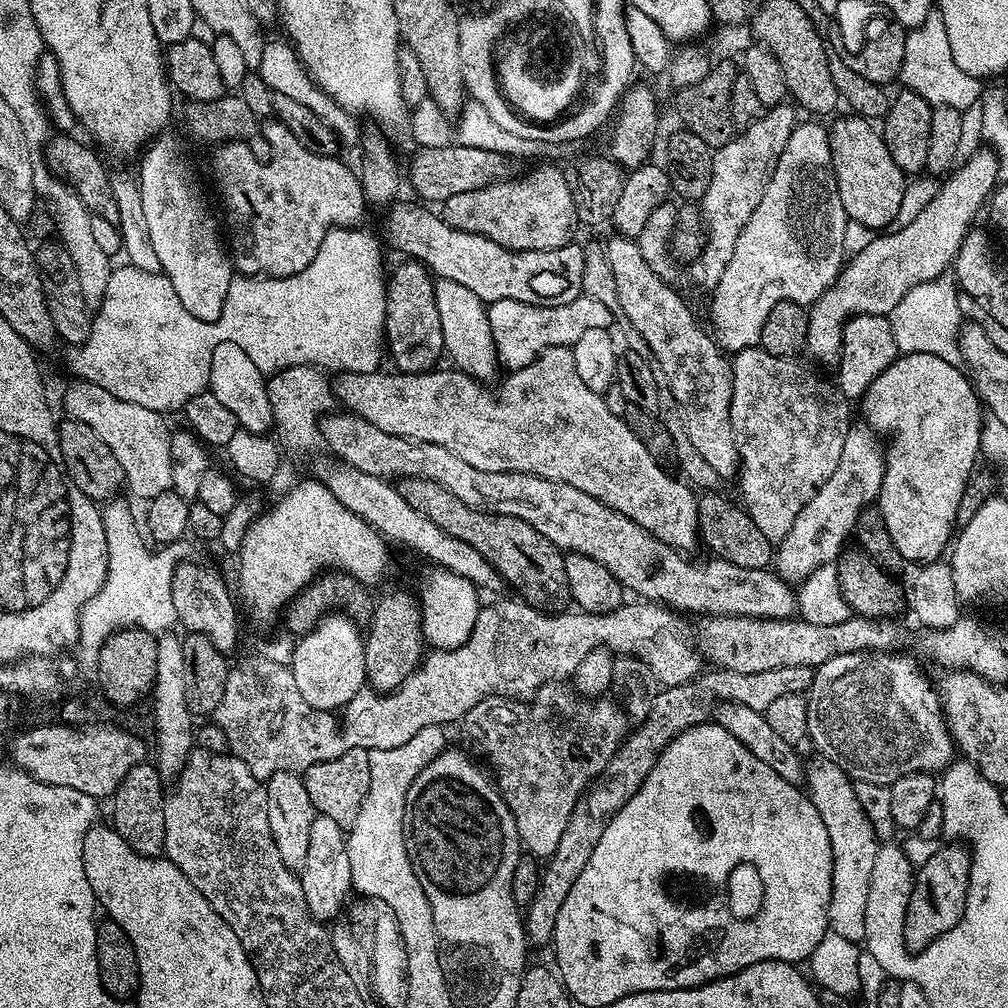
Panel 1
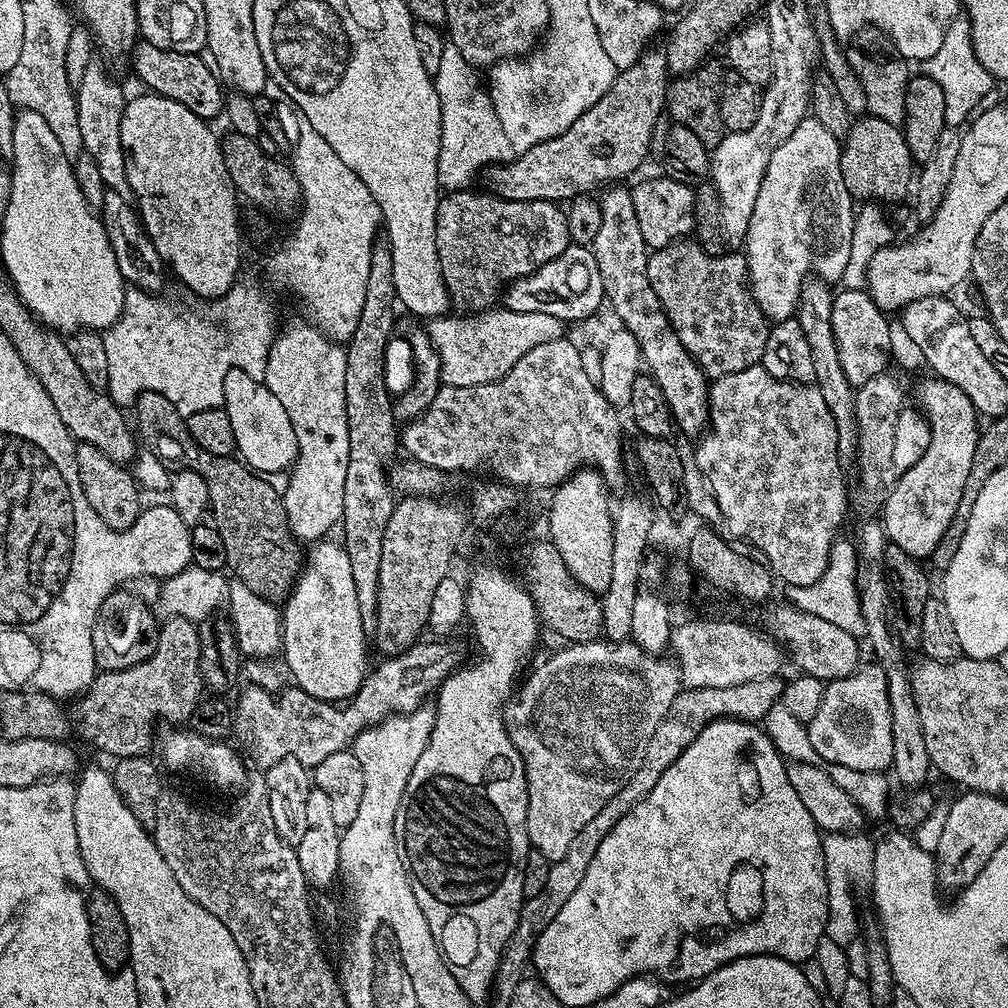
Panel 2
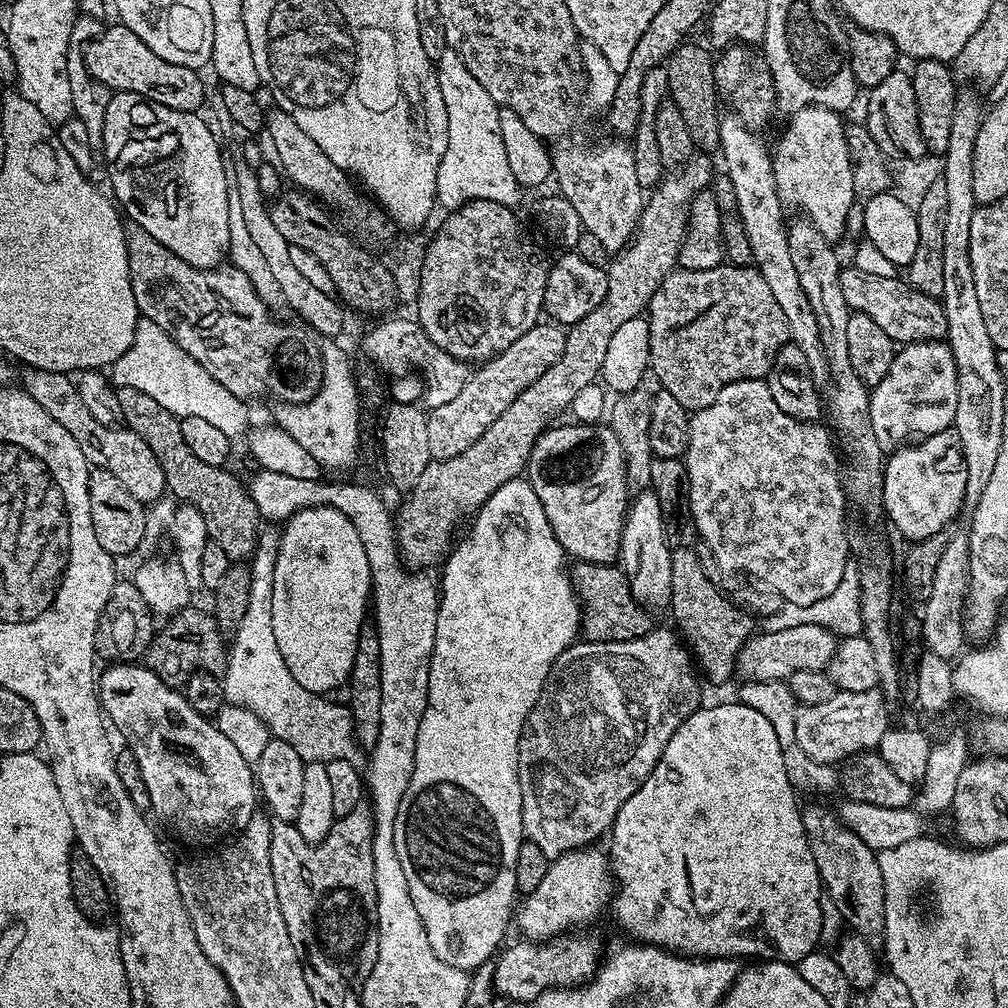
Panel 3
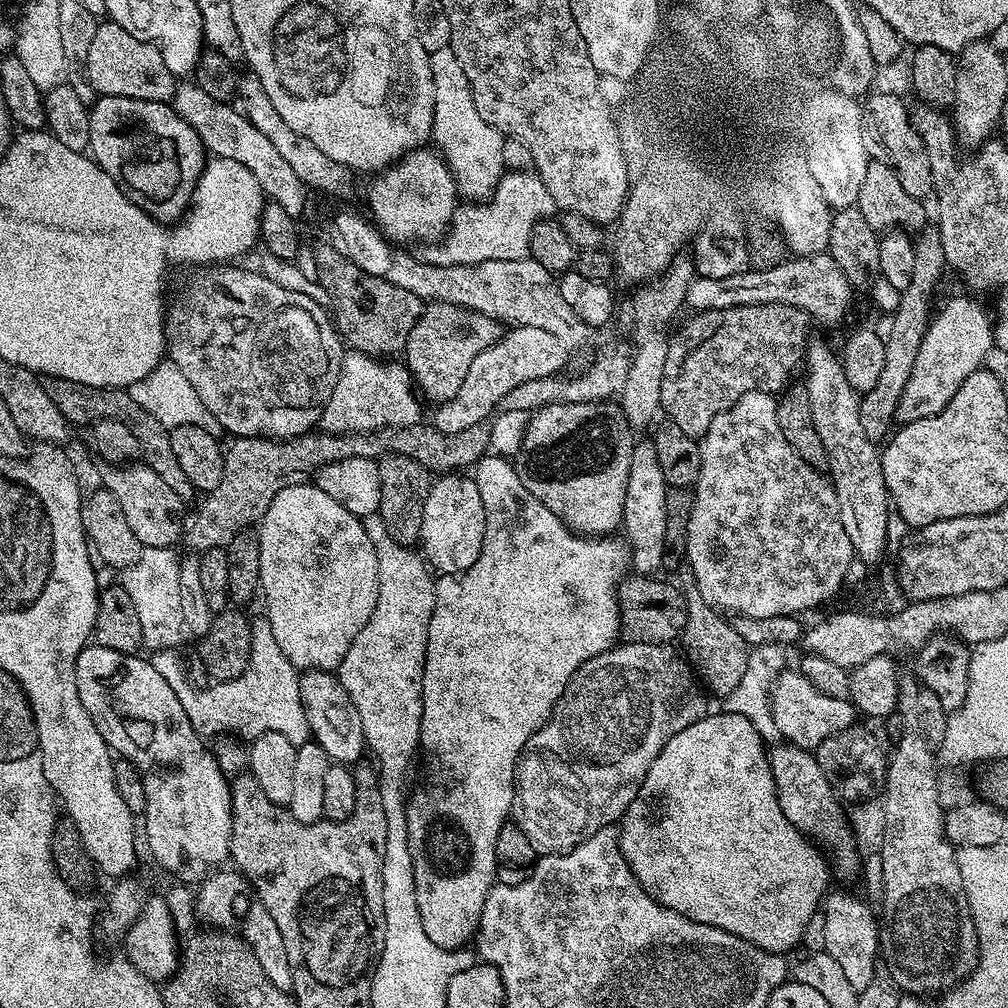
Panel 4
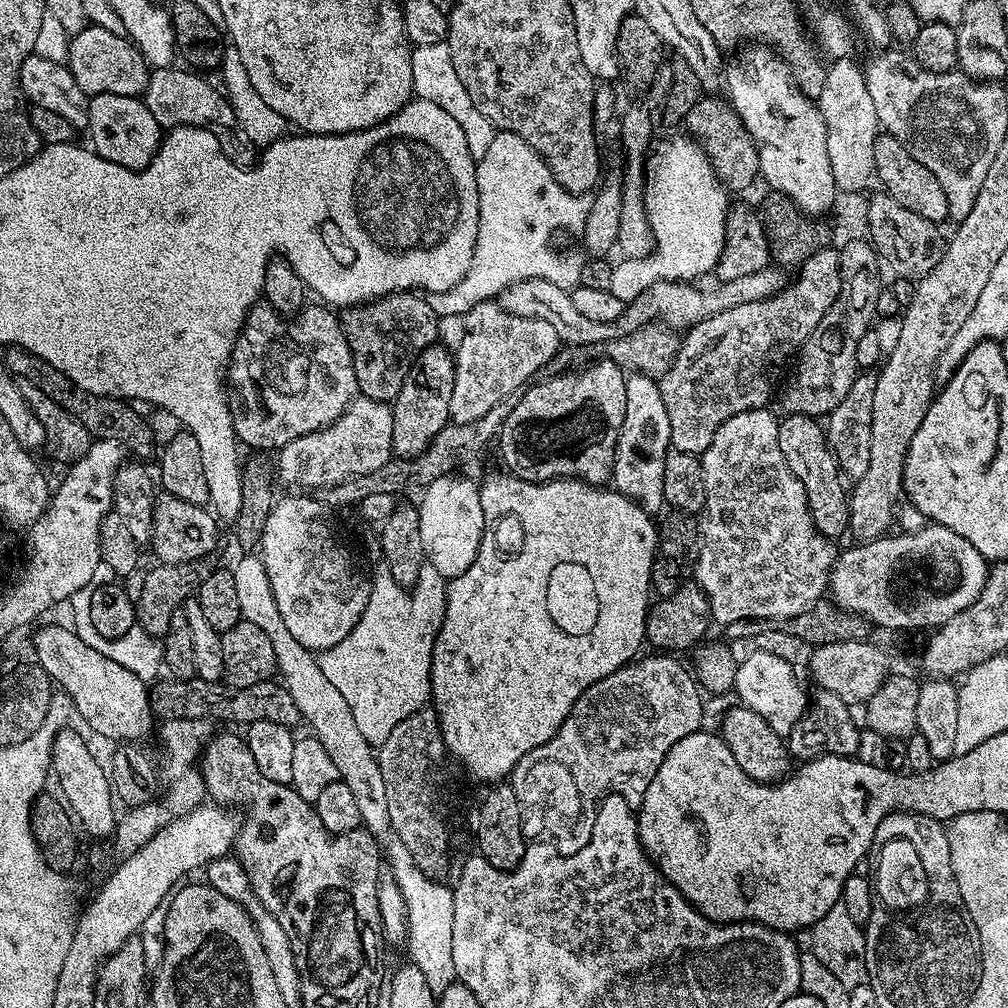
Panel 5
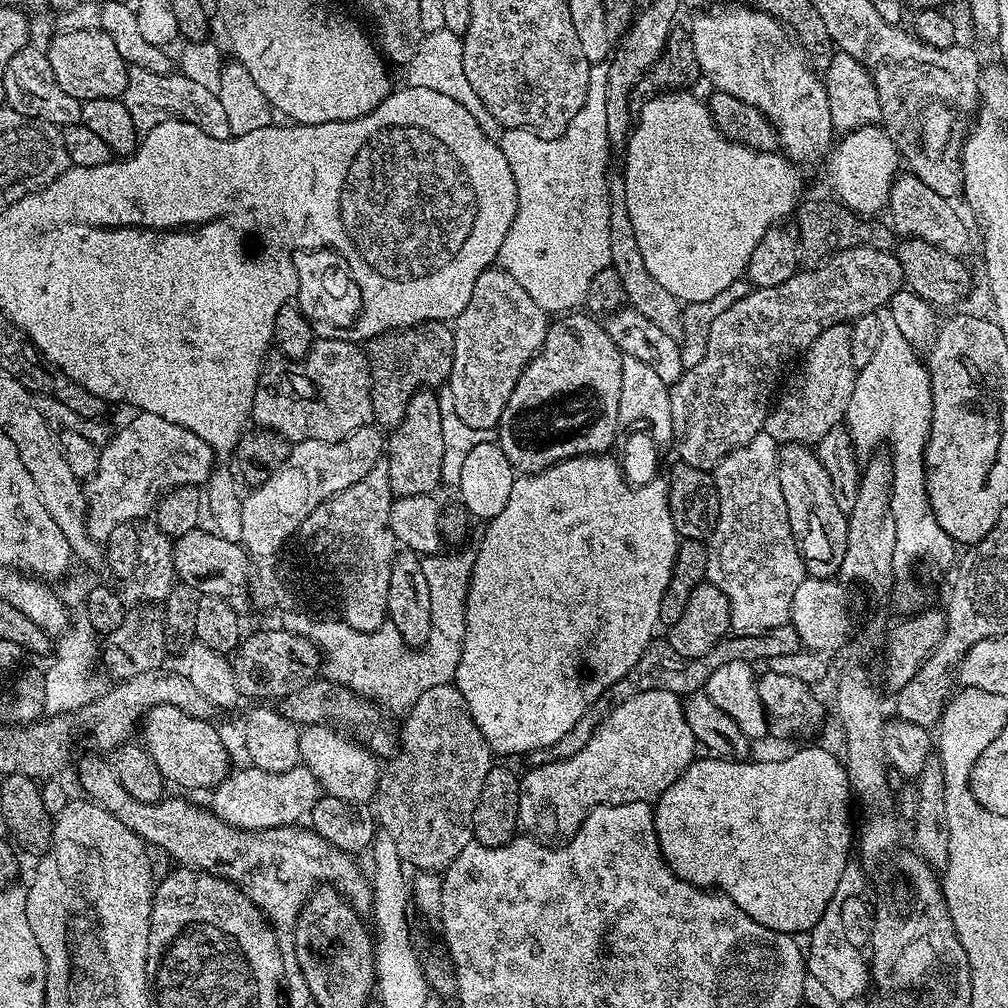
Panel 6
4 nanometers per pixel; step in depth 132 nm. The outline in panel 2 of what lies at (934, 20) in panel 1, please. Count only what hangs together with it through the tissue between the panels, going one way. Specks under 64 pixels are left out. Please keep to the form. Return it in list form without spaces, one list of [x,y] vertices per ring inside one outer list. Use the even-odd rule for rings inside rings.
[[[958,15],[948,23],[946,38],[942,38],[942,46],[934,50],[934,54],[929,60],[923,61],[923,75],[929,76],[937,82],[945,95],[947,127],[961,127],[965,125],[969,118],[975,113],[974,108],[987,96],[994,85],[994,78],[978,62],[974,54],[972,45],[972,23],[963,15]],[[974,110],[974,111],[973,111]]]

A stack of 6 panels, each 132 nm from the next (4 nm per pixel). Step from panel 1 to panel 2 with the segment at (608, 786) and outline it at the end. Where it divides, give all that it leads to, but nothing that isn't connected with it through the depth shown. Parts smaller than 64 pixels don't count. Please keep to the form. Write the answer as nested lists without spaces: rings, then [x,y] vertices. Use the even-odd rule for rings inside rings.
[[[775,675],[754,682],[742,682],[742,686],[684,688],[676,695],[674,702],[670,702],[670,710],[666,710],[662,722],[658,722],[658,730],[654,730],[654,735],[650,737],[646,755],[642,757],[642,766],[638,766],[638,770],[630,774],[622,790],[618,790],[618,794],[614,794],[614,798],[610,798],[610,802],[606,802],[606,806],[602,806],[602,810],[598,810],[598,814],[594,814],[594,818],[590,818],[590,822],[586,822],[586,826],[578,830],[574,842],[566,850],[566,858],[551,861],[546,886],[538,890],[538,894],[527,897],[521,904],[520,917],[514,926],[514,934],[510,934],[508,946],[500,954],[500,965],[496,971],[494,996],[497,996],[500,1002],[509,1000],[514,990],[518,990],[518,982],[522,982],[529,975],[532,951],[542,930],[546,930],[546,926],[554,922],[554,914],[558,914],[558,910],[566,906],[570,894],[578,890],[578,885],[590,866],[590,858],[594,858],[598,846],[602,846],[602,838],[606,838],[606,834],[610,834],[610,830],[614,830],[614,826],[618,826],[618,822],[622,822],[622,818],[626,818],[626,814],[630,814],[630,810],[634,810],[634,806],[638,806],[638,802],[642,802],[642,798],[646,798],[646,794],[650,794],[654,786],[658,786],[658,778],[666,774],[666,770],[675,762],[678,754],[682,754],[682,750],[686,750],[686,746],[694,742],[696,735],[710,721],[763,721],[769,709],[779,701],[780,693],[784,691],[785,681],[780,679],[779,675]]]

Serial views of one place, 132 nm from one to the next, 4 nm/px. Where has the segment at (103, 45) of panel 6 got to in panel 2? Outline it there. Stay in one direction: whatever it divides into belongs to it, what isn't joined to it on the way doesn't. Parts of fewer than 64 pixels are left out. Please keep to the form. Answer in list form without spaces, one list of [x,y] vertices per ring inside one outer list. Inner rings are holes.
[[[140,42],[131,49],[132,68],[149,93],[182,102],[186,110],[194,110],[198,118],[212,122],[225,111],[226,90],[215,67],[203,55],[195,52],[175,52]]]

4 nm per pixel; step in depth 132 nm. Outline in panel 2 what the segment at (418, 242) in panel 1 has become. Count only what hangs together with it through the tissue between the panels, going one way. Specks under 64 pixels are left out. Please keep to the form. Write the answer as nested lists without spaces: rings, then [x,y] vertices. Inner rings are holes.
[[[569,246],[562,254],[558,254],[558,258],[546,262],[546,266],[512,281],[502,296],[503,307],[510,310],[550,314],[565,322],[584,320],[594,315],[600,304],[602,308],[604,303],[602,274],[598,274],[598,262],[588,246]]]

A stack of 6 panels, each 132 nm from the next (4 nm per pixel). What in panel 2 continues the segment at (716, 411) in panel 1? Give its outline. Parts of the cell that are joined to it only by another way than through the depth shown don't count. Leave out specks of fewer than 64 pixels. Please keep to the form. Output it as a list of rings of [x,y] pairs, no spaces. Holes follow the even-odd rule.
[[[608,186],[600,194],[598,203],[602,227],[590,247],[598,262],[598,274],[602,274],[607,307],[612,307],[613,314],[621,320],[619,323],[637,339],[643,367],[662,390],[672,411],[675,427],[679,431],[681,428],[688,436],[699,437],[708,428],[709,377],[704,375],[704,371],[682,346],[667,314],[660,308],[654,286],[650,286],[650,249],[642,238],[642,230],[638,230],[631,191],[627,187],[624,189],[624,186]]]

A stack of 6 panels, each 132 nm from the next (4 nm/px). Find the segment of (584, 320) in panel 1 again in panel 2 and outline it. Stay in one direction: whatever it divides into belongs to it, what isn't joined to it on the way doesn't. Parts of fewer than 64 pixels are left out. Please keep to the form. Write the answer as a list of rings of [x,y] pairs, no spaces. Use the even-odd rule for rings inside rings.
[[[503,306],[465,316],[433,316],[427,323],[430,342],[434,350],[438,350],[440,379],[447,386],[482,386],[500,380],[526,350],[534,350],[534,346],[540,346],[542,342],[561,339],[566,328],[565,321],[550,314],[515,312]]]

